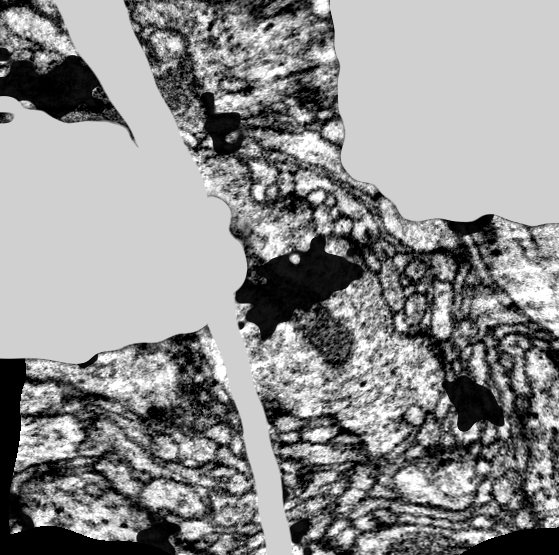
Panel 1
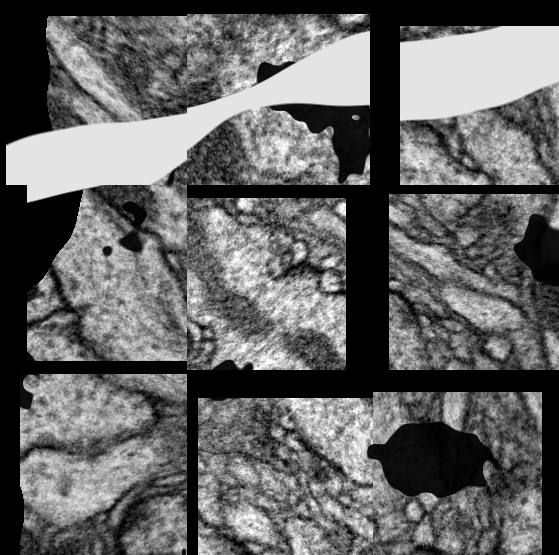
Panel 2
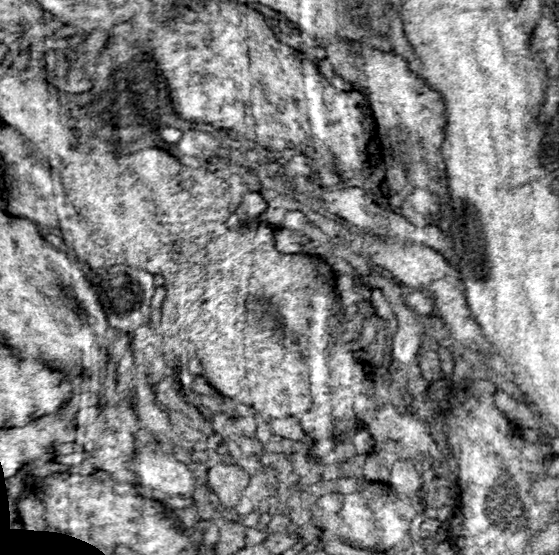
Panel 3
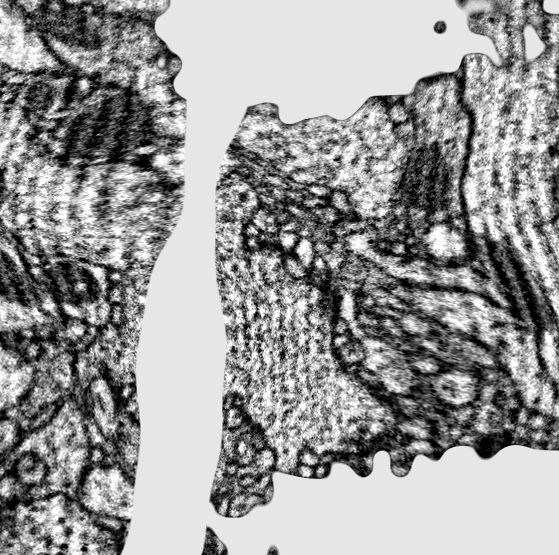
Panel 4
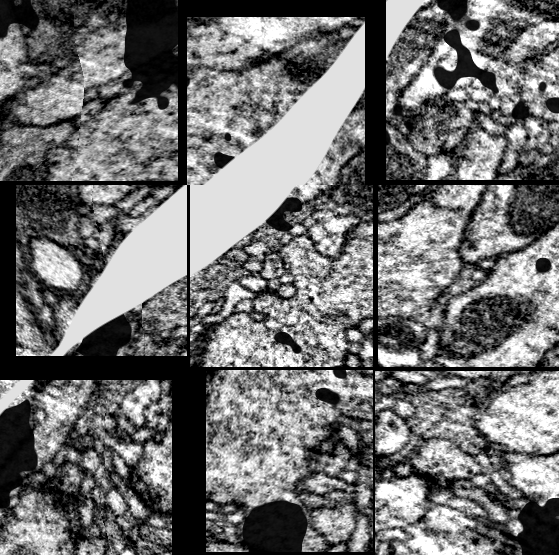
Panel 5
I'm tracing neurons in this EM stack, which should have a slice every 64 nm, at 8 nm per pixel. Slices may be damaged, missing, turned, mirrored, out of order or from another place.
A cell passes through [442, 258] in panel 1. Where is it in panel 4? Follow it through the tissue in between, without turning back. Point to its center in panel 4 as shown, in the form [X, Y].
[479, 356]

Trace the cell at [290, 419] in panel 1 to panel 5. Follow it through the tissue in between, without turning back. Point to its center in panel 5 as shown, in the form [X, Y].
[319, 483]

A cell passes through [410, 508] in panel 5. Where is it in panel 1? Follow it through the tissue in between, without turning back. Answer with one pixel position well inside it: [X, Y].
[163, 495]

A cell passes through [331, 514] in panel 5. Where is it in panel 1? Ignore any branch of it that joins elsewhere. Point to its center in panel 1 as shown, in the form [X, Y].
[228, 511]

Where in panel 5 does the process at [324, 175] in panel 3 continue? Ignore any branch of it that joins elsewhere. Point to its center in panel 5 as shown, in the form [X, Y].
[235, 255]

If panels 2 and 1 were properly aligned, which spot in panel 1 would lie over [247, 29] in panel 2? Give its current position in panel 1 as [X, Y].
[208, 18]

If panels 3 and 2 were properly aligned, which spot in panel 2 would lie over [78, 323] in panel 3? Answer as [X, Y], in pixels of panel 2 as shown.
[168, 338]

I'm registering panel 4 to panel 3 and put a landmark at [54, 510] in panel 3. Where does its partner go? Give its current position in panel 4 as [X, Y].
[19, 536]

